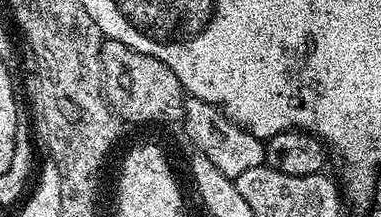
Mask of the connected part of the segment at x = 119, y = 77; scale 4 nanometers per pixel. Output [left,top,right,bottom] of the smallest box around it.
[101,42,185,125]

